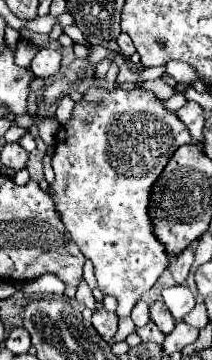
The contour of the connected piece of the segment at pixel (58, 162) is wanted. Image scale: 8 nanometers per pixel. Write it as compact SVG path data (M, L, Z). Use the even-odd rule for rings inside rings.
M116 87L114 91L106 91L106 95L88 95L84 101L82 101L80 107L78 107L80 111L74 111L70 123L62 125L60 131L58 131L58 135L56 135L55 154L52 158L52 167L54 173L56 173L56 183L52 185L52 189L54 189L54 193L56 193L56 207L58 207L58 211L62 213L62 223L66 225L68 233L72 235L72 241L78 245L78 249L84 253L84 257L88 257L88 259L94 263L94 273L96 273L98 289L100 289L104 295L116 297L116 301L118 301L116 315L118 315L118 317L128 317L130 311L132 311L132 307L136 305L136 301L142 297L142 293L148 291L148 289L156 283L156 279L162 275L162 271L164 271L164 269L168 267L168 263L170 263L170 257L166 255L164 245L158 243L158 239L156 239L154 233L152 233L152 221L150 221L150 215L148 215L150 189L152 189L152 185L156 183L156 179L158 179L158 175L162 173L162 169L166 167L166 163L168 163L168 159L172 157L172 153L174 153L180 145L190 143L192 137L190 137L190 133L186 131L184 123L182 123L172 111L168 111L168 109L156 99L156 95L154 95L152 91ZM96 99L102 99L102 105L96 107L96 109L84 103L84 101L96 101Z

